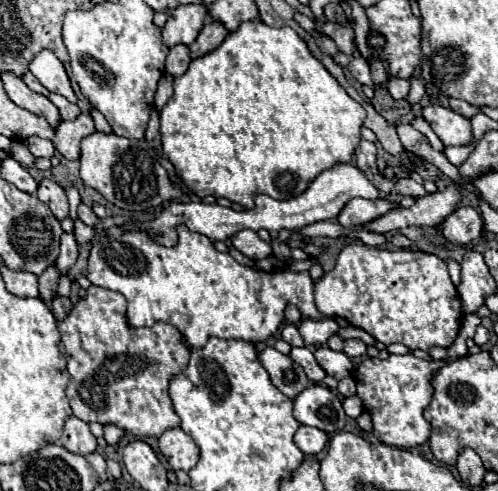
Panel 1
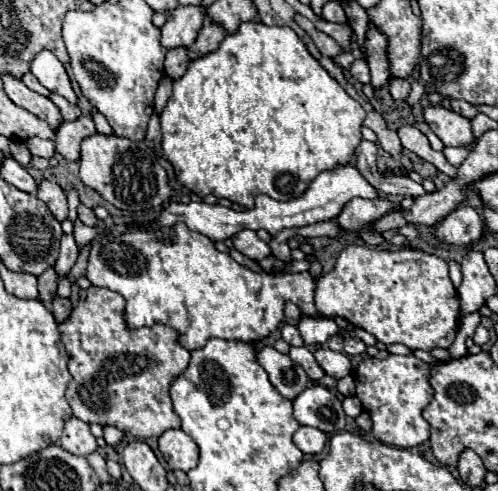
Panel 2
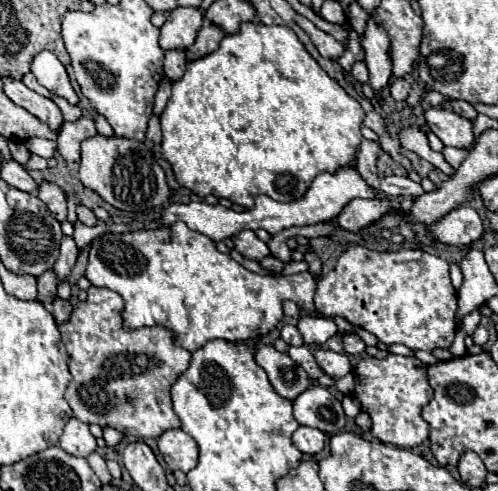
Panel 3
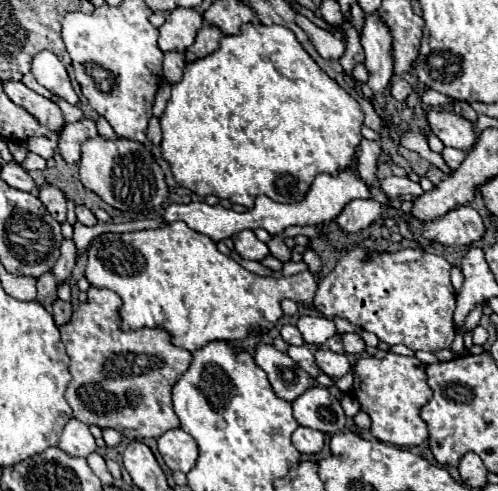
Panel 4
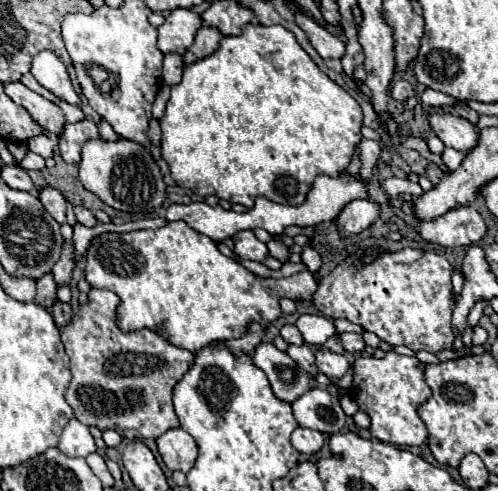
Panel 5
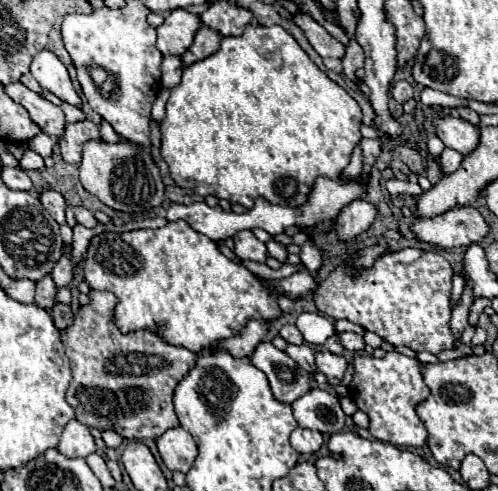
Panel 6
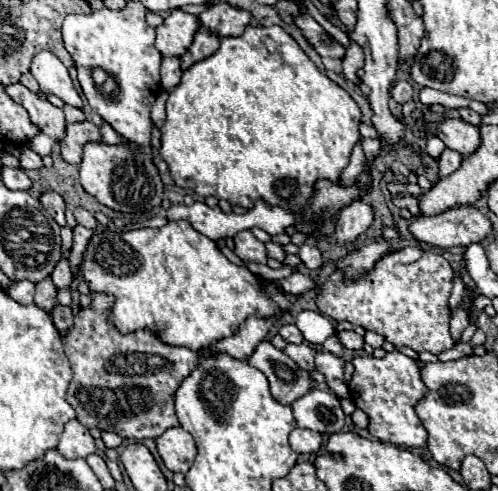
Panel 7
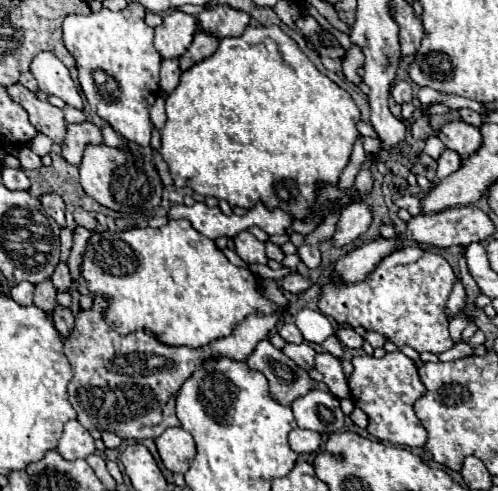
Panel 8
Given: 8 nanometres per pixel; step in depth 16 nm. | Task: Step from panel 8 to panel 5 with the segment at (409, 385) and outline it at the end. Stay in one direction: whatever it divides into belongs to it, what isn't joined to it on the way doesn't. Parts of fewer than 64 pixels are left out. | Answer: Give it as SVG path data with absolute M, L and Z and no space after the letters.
M386 352L382 360L374 356L358 358L354 362L352 396L360 404L360 410L370 416L370 434L380 442L394 446L420 446L428 438L428 430L418 416L418 408L432 396L432 390L424 380L424 366L416 356L410 358Z

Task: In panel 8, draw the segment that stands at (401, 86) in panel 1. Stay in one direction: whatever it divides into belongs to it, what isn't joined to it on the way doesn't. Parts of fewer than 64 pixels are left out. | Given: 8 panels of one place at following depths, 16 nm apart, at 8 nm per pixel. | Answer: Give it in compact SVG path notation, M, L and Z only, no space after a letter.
M396 82L392 86L392 98L398 102L398 104L404 104L404 102L410 102L414 96L412 96L412 86L408 82Z

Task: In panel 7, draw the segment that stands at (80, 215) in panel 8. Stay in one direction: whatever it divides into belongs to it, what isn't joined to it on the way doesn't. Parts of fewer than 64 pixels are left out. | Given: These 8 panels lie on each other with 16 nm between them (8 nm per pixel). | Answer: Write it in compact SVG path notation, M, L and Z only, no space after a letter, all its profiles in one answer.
M74 208L74 216L76 216L76 222L82 224L82 226L86 226L86 228L96 228L98 226L94 214L88 212L88 210L84 210L84 208Z

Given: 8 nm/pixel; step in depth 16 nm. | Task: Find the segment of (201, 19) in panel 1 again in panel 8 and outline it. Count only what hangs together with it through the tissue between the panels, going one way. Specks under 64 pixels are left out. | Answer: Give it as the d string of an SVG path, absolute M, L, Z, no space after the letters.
M174 10L156 28L154 46L162 58L168 56L180 58L192 44L192 36L196 30L198 30L198 20L194 16L188 16L182 10Z

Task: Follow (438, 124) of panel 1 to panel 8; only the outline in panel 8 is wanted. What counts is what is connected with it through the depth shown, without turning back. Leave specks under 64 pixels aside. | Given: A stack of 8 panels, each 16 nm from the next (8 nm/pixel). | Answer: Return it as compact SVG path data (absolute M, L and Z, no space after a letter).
M450 120L442 124L436 134L446 144L446 148L456 150L462 158L474 154L482 144L480 130L464 120Z

